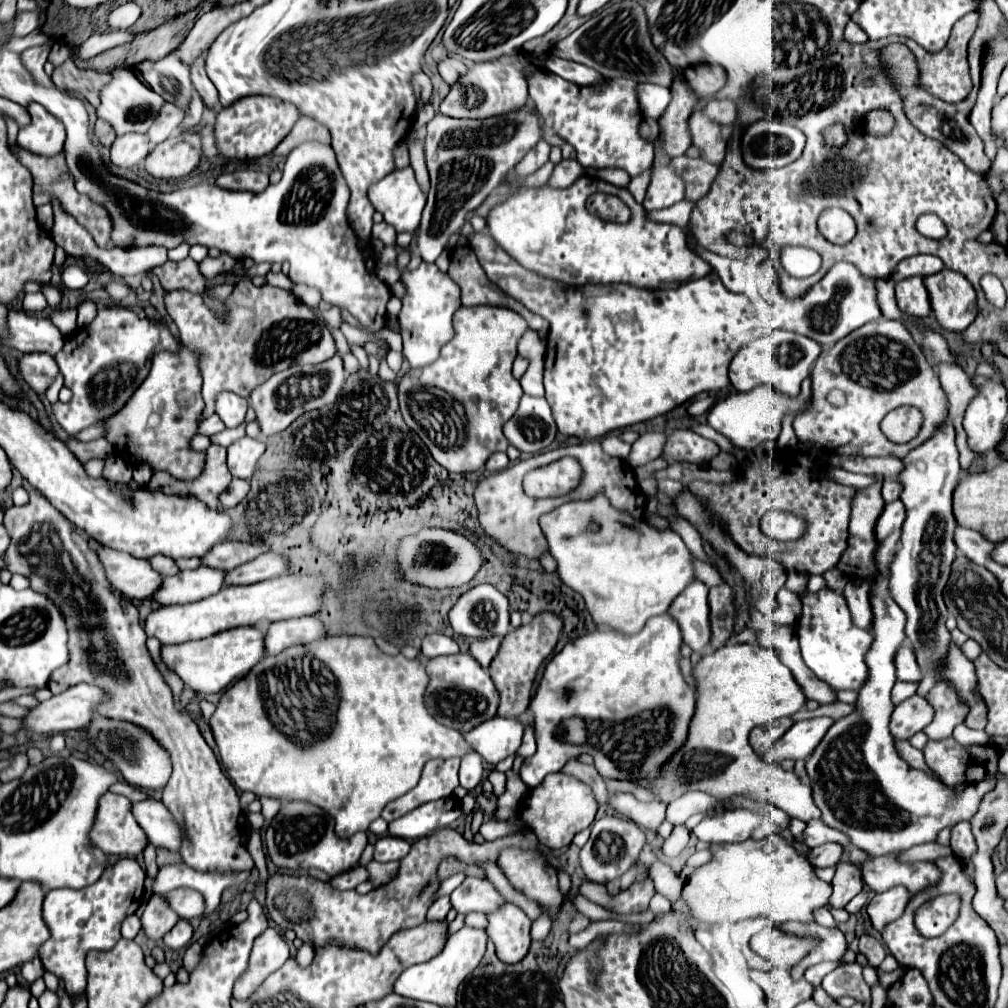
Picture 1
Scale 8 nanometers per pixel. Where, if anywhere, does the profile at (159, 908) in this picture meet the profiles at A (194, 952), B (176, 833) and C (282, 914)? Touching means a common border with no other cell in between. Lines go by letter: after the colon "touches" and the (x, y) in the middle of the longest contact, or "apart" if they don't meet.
A: apart
B: apart
C: apart

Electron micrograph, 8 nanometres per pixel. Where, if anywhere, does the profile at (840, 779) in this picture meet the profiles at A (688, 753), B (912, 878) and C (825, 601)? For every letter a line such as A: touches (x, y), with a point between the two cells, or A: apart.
A: touches (814, 800)
B: touches (885, 855)
C: touches (866, 661)

